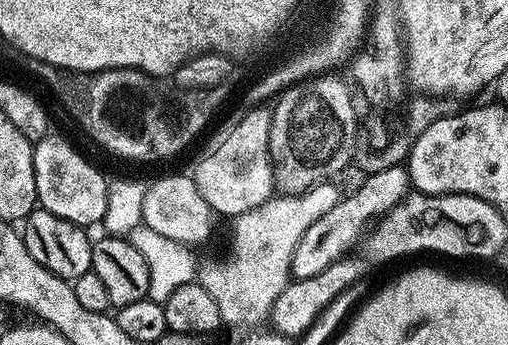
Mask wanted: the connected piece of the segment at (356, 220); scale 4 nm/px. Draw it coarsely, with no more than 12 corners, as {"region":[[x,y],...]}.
{"region":[[402,165],[367,174],[292,253],[294,279],[355,250],[412,191]]}

